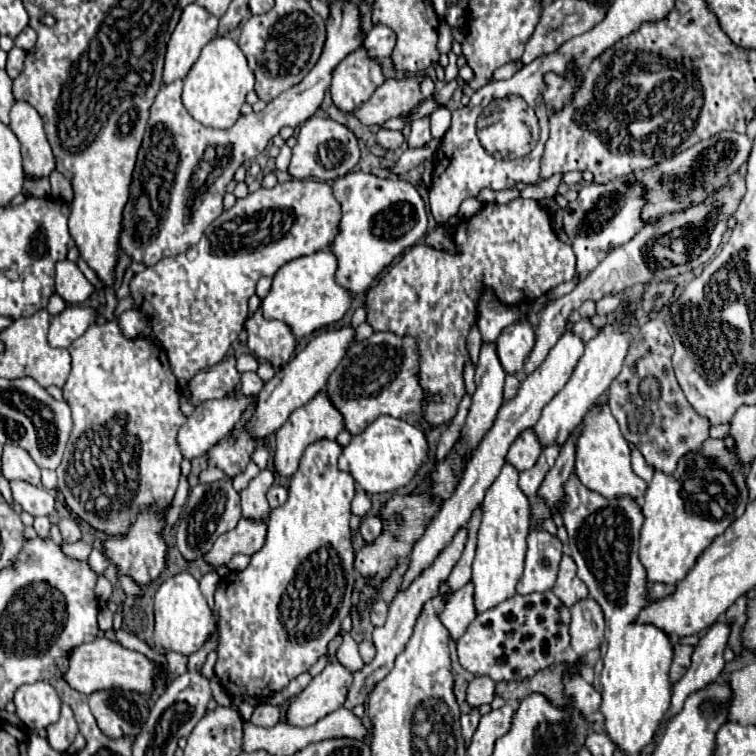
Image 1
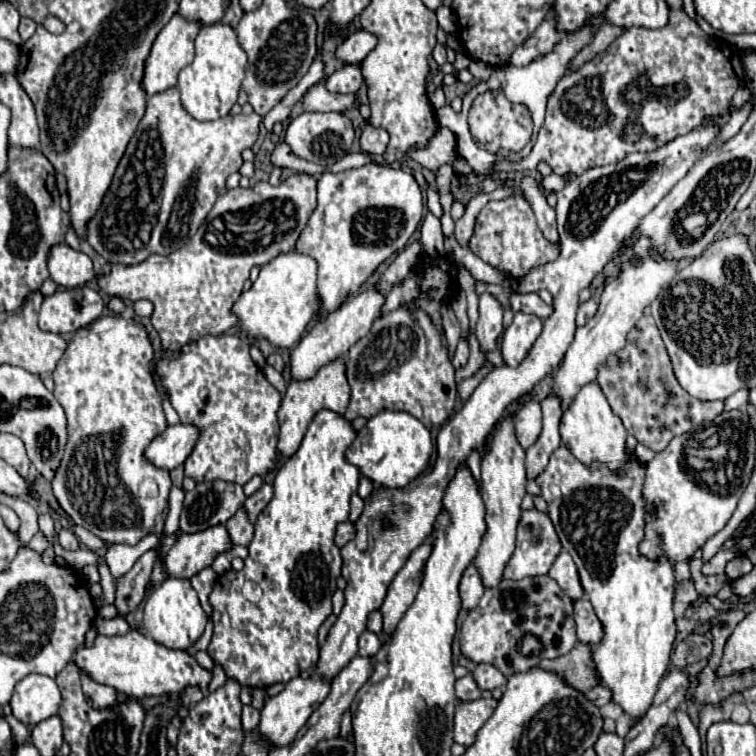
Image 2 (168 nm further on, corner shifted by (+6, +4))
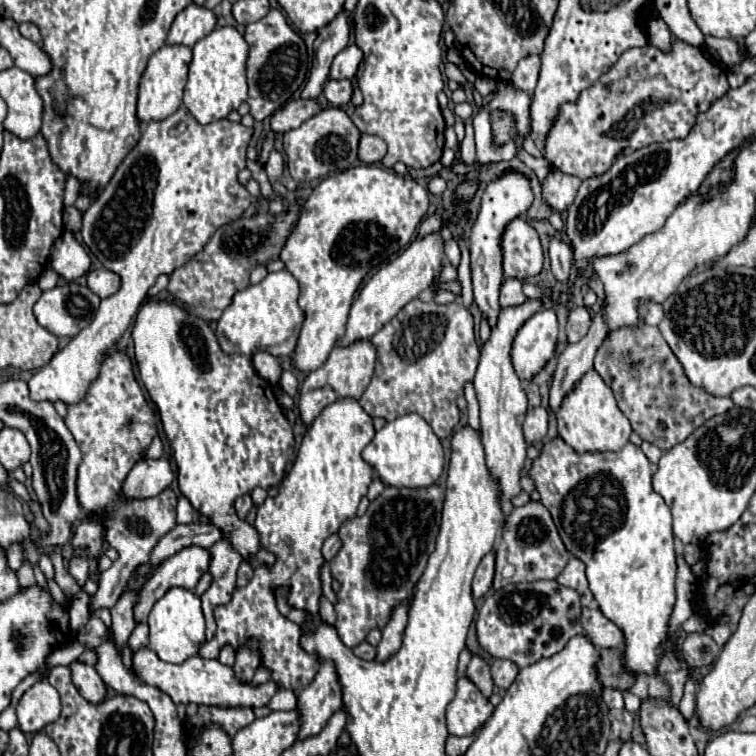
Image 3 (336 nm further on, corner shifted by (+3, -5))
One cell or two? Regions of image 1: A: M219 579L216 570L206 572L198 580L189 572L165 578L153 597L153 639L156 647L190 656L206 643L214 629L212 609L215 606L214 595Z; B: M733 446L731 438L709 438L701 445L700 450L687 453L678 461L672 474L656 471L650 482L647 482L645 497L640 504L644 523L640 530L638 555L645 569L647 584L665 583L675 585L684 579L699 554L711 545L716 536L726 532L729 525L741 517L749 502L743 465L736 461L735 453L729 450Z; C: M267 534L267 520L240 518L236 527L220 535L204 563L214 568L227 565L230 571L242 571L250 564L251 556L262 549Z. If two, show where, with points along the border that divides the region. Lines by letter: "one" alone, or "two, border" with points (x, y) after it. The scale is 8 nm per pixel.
A: two, border (198, 579), (199, 590), (211, 609)
B: one
C: two, border (250, 556), (237, 553), (227, 564)

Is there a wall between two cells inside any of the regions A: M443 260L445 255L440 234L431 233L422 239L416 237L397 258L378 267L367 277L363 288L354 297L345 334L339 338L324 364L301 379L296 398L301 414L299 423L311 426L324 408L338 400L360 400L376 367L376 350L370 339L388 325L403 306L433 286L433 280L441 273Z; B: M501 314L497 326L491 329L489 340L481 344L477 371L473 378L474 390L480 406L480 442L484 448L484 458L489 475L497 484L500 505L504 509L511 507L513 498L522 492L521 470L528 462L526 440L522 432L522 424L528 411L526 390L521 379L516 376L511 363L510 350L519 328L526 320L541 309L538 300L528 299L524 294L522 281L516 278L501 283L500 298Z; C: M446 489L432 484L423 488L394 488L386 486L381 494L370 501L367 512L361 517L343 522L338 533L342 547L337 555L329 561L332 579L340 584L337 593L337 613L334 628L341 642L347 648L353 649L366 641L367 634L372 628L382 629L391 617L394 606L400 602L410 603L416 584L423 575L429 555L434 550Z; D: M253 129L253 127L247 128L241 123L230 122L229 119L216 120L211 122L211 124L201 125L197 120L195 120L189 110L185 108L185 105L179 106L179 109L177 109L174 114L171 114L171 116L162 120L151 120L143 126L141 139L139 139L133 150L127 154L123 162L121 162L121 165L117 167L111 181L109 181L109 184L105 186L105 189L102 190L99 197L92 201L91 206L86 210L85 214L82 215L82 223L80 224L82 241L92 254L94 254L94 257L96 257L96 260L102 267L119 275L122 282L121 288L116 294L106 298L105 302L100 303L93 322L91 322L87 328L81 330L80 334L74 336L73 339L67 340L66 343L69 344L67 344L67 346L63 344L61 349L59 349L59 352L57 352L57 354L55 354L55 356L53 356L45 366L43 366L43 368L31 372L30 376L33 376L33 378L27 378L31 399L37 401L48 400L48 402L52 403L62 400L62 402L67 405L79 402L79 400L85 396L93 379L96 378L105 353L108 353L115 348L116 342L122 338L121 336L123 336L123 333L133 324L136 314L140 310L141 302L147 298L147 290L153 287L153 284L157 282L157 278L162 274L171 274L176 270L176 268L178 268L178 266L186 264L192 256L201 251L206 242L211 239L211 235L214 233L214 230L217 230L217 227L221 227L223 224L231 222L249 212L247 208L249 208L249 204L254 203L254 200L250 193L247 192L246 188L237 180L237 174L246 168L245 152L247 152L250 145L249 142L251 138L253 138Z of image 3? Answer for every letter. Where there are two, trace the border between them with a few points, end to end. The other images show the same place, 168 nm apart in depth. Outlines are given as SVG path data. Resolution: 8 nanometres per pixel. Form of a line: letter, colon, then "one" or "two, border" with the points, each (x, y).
A: two, border (369, 341), (361, 339), (346, 346), (336, 345)
B: two, border (528, 299), (523, 304), (502, 309)
C: one
D: one

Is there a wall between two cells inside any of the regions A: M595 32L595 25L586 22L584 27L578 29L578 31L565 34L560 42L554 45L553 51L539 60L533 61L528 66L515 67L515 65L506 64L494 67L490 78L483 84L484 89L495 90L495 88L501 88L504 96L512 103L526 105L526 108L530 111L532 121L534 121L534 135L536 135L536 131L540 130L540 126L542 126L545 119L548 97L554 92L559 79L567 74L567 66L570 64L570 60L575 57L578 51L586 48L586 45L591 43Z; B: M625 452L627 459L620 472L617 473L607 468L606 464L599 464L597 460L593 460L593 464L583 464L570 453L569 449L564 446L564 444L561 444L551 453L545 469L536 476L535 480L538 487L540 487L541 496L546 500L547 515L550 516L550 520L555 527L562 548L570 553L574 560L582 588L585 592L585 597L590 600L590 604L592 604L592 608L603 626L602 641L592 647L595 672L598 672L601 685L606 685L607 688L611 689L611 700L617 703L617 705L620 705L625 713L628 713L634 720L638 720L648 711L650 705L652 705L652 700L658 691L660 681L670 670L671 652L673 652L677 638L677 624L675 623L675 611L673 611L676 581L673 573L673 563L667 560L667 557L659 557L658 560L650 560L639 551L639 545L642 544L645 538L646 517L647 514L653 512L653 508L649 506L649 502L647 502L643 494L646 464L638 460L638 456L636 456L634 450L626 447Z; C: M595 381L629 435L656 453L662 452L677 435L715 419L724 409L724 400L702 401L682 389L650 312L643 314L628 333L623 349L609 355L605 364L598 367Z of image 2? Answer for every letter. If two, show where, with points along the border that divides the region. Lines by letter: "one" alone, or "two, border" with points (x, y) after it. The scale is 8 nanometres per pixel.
A: one
B: one
C: one

